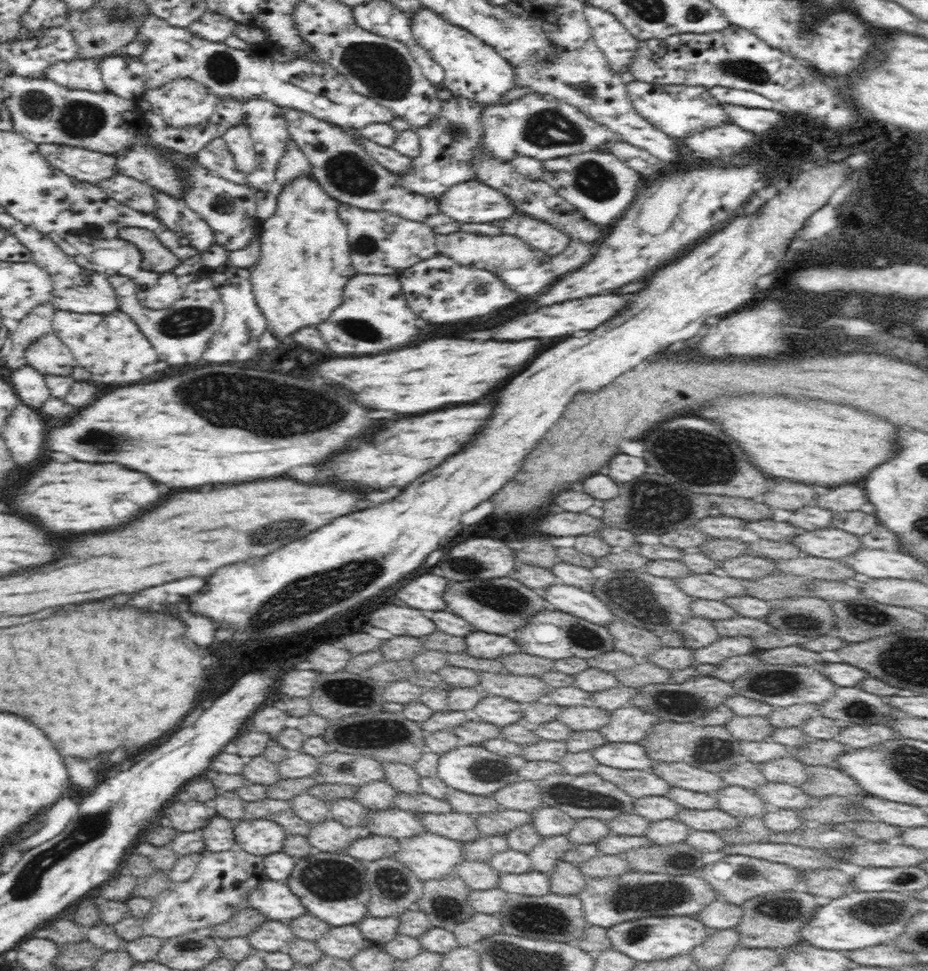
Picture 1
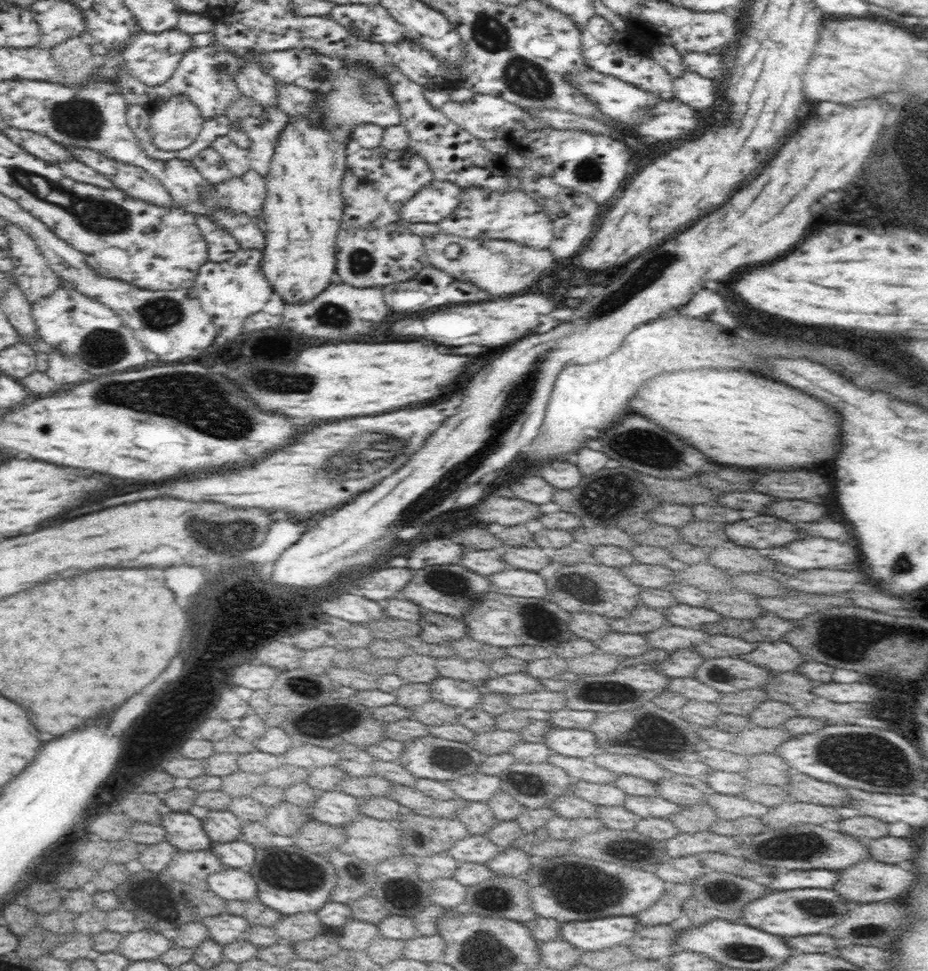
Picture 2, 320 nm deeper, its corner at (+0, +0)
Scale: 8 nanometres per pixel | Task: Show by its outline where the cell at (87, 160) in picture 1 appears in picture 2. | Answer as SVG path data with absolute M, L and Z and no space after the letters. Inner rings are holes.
M4 128L2 130L10 140L14 140L18 146L24 146L26 152L46 160L46 162L54 162L54 160L70 160L70 152L64 150L60 144L51 141L48 137L38 136L34 132L22 132L16 128Z

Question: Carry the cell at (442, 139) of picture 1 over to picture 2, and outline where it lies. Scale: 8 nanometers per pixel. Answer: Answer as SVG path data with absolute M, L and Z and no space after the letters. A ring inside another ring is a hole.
M382 146L373 149L351 148L347 153L347 172L342 184L344 196L344 220L356 220L354 224L390 224L398 220L398 208L408 198L412 198L435 181L428 161L416 152L406 148L397 153L385 150Z

